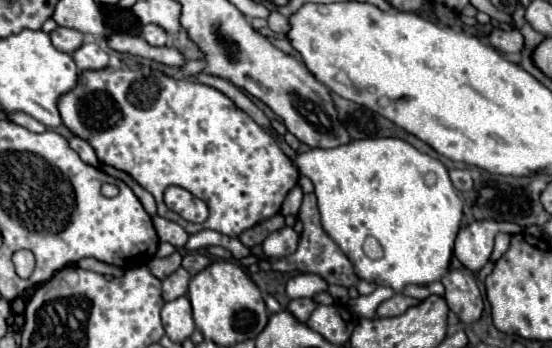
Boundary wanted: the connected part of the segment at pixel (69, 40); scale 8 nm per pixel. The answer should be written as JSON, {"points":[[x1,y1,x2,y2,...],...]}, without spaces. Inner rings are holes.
{"points":[[56,28,52,34,52,44,60,50,60,52,66,52,66,54,72,54,76,52,80,46,82,46,82,34,78,30,72,30,72,28]]}

